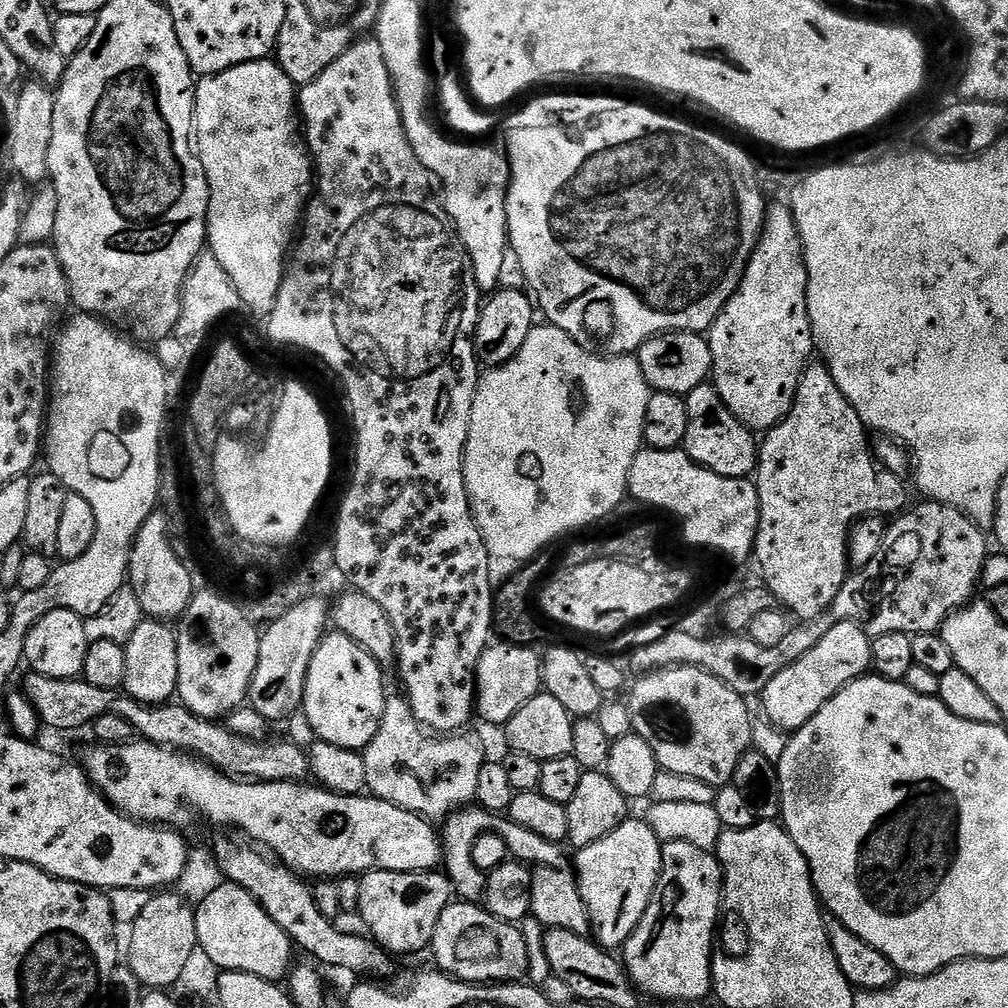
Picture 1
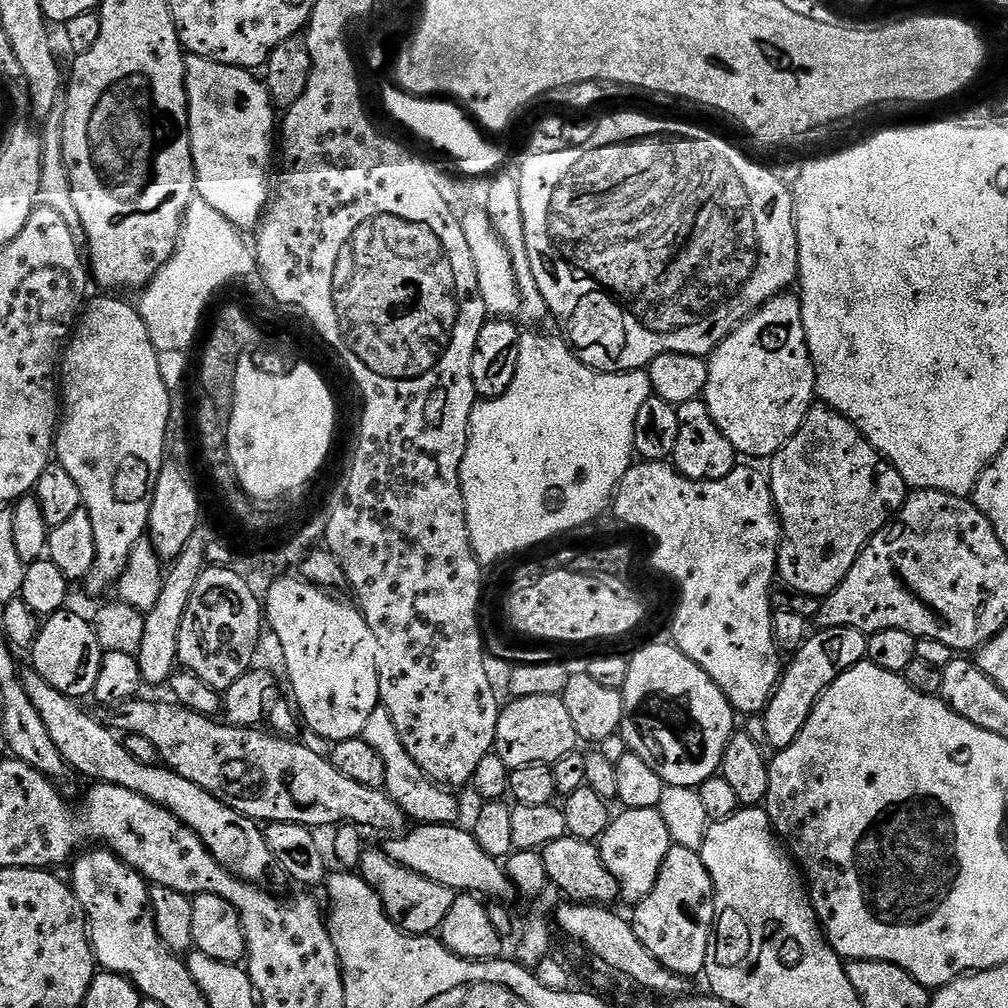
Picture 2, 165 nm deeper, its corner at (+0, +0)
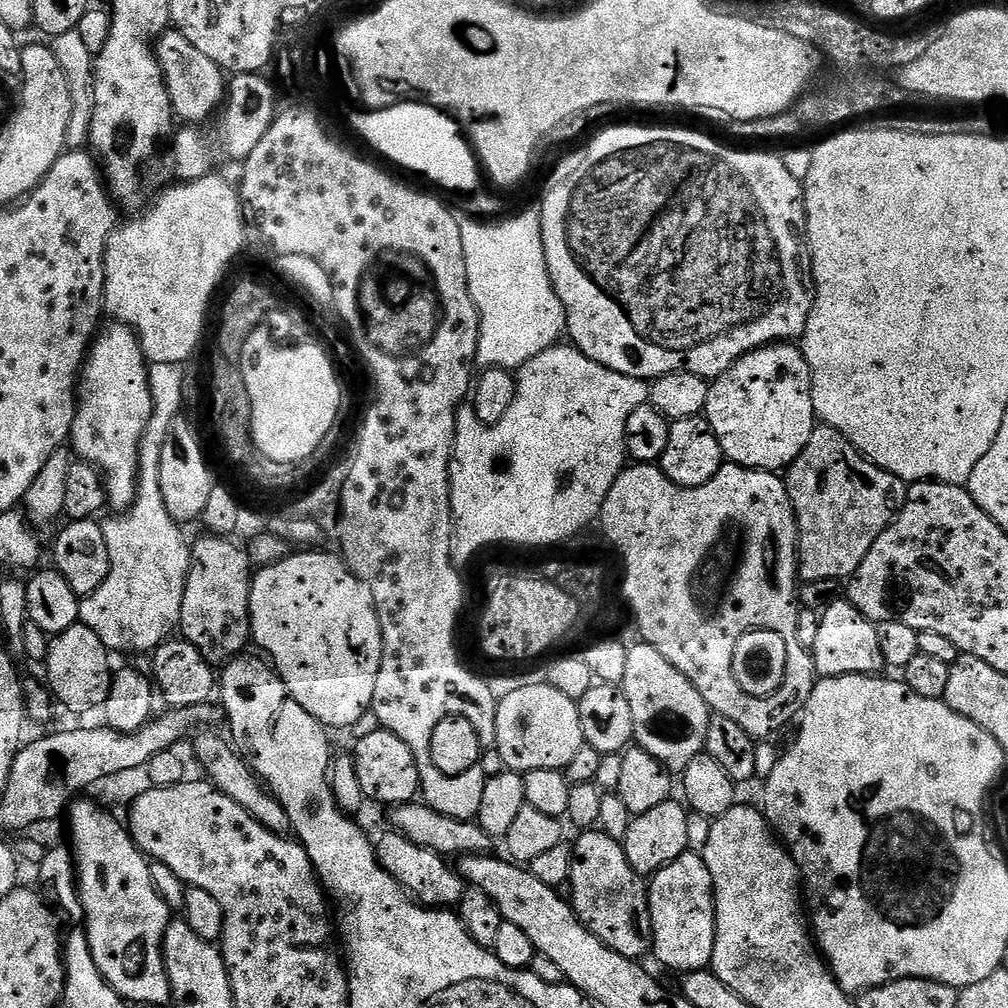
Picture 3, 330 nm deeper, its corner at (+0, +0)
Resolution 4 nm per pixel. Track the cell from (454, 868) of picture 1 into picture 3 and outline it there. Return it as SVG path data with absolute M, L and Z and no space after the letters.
M584 830L579 833L580 837L577 838L576 844L571 845L572 850L572 869L568 875L568 884L572 888L572 896L570 895L571 907L576 909L576 917L582 921L590 930L590 934L594 934L599 938L607 948L614 950L617 956L625 956L630 958L633 962L639 961L640 956L649 955L652 952L652 923L650 922L650 902L648 901L648 884L645 877L639 876L634 870L634 866L630 866L630 858L626 858L626 850L624 849L621 841L610 838L610 834L601 832L599 830Z

